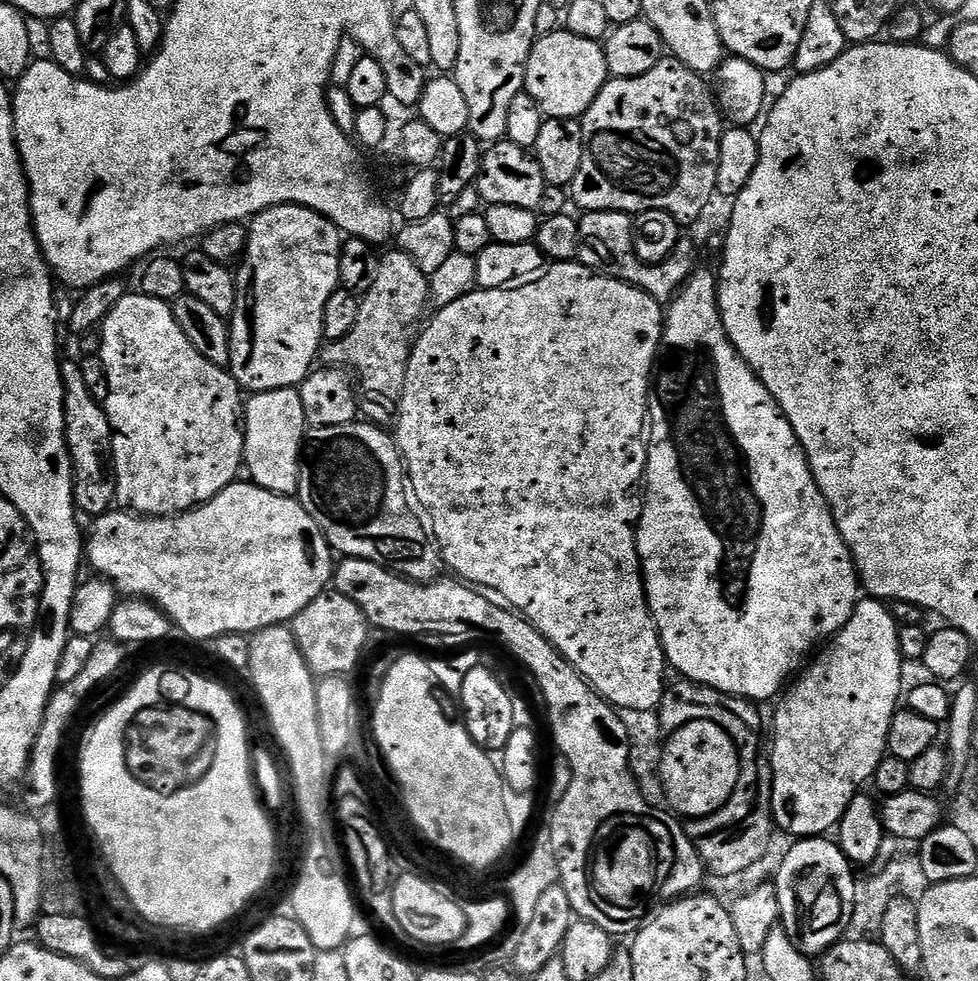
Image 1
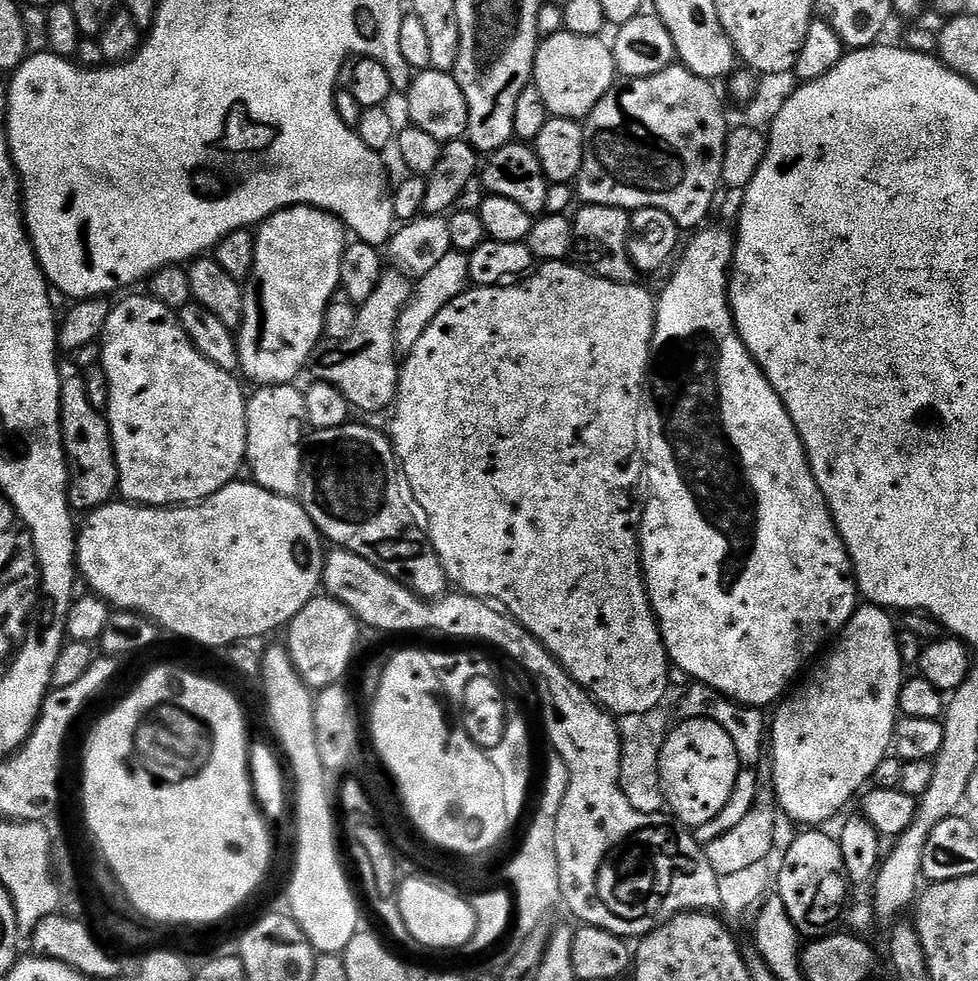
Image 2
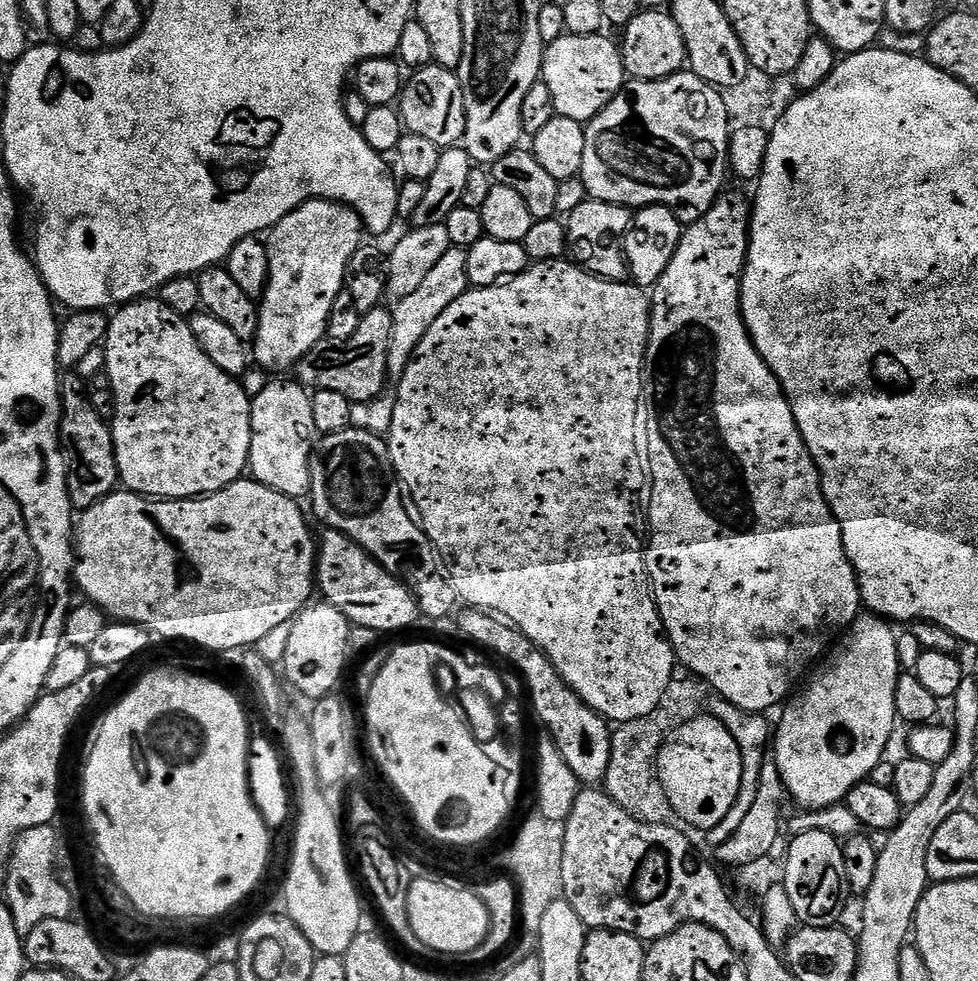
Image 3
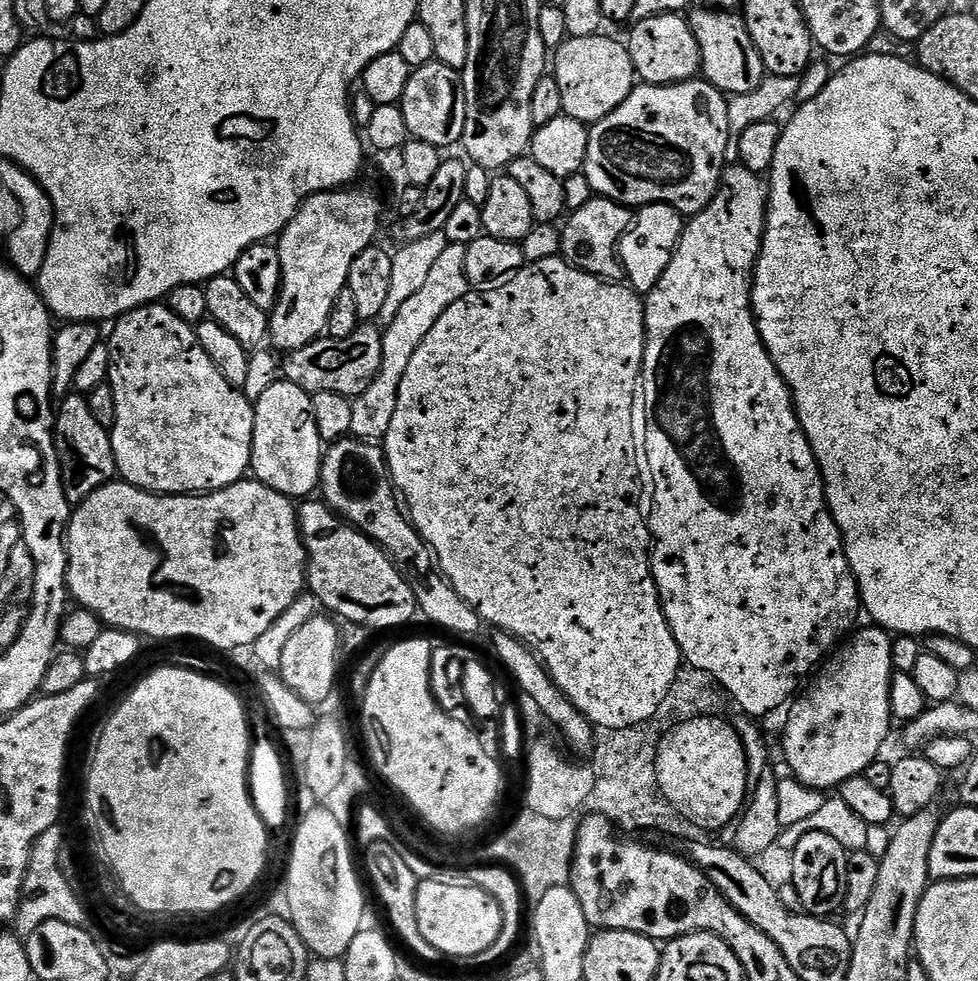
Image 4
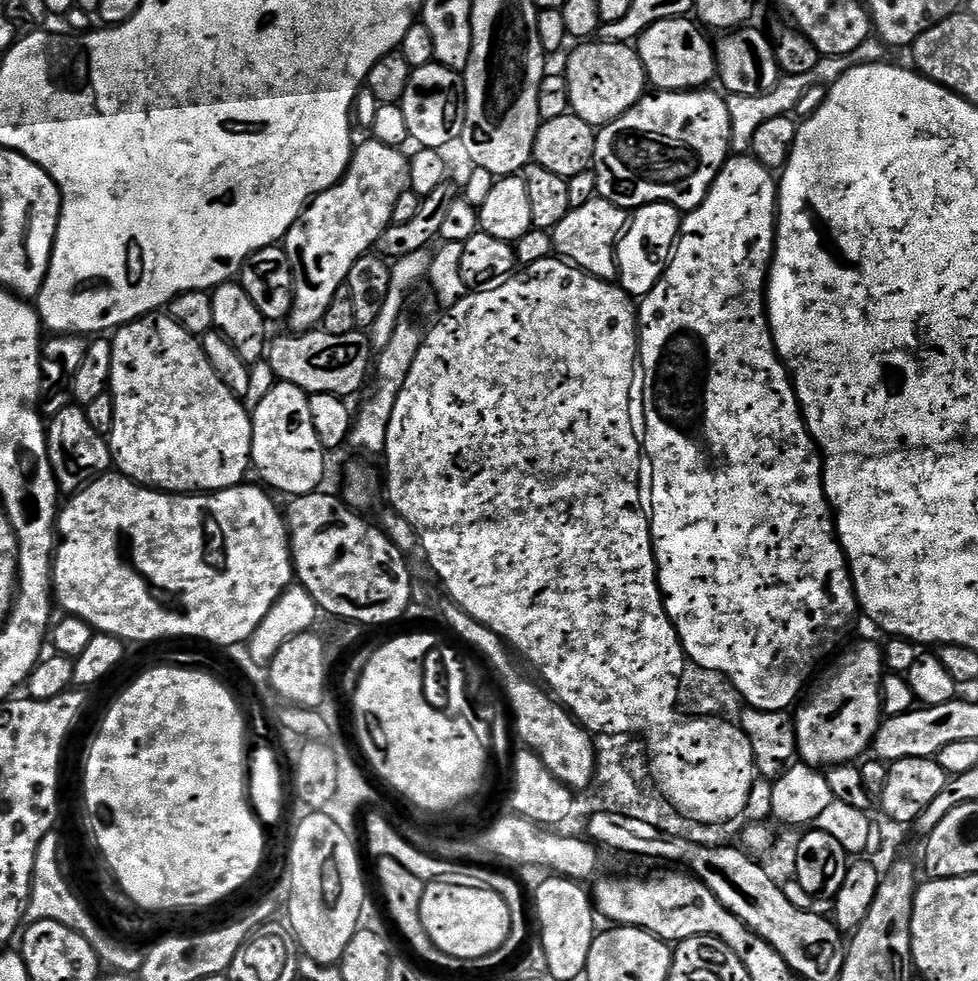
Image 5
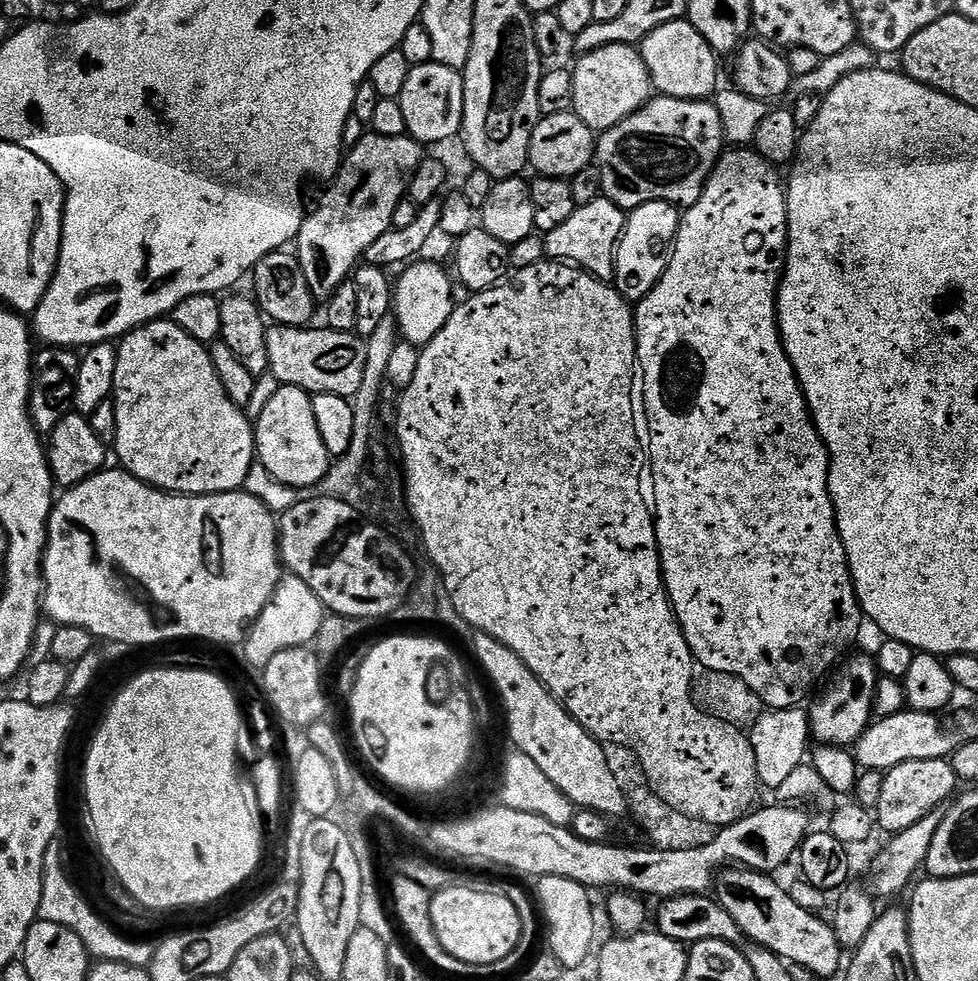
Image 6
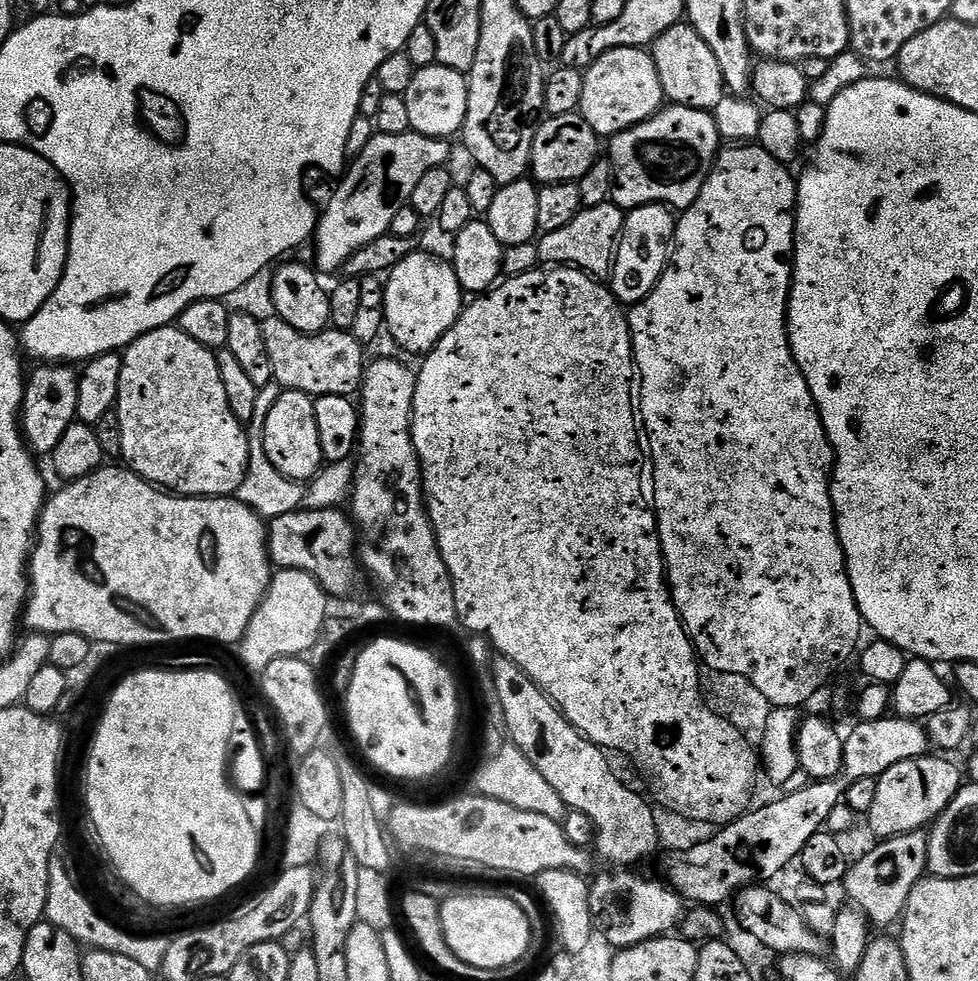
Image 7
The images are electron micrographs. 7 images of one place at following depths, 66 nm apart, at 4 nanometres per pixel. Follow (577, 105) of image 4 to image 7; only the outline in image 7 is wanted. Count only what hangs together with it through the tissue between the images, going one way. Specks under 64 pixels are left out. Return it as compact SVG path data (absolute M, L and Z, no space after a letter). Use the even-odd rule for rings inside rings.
M619 48L602 54L584 72L584 85L582 86L582 102L578 109L581 116L590 122L590 126L601 138L611 138L627 128L641 124L655 116L661 108L665 107L666 97L662 90L662 82L658 78L658 70L654 66L651 51L642 48Z

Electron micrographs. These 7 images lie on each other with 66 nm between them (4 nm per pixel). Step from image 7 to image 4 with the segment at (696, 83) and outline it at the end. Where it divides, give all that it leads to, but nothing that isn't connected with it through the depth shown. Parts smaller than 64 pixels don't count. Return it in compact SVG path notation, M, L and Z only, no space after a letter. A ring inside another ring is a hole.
M675 12L658 14L654 18L635 21L631 28L626 47L637 77L643 83L680 84L683 80L693 79L700 72L698 38L694 38L694 30L683 15Z

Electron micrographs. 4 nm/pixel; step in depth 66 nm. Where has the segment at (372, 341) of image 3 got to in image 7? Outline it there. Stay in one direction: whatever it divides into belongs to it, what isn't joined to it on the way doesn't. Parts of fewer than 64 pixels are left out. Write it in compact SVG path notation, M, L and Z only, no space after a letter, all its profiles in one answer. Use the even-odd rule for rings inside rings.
M274 315L263 321L266 354L274 366L274 381L289 392L305 392L307 396L355 397L364 382L365 345L359 344L351 332L325 330L317 336L294 330L285 320Z

